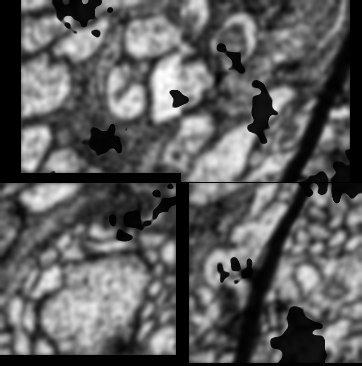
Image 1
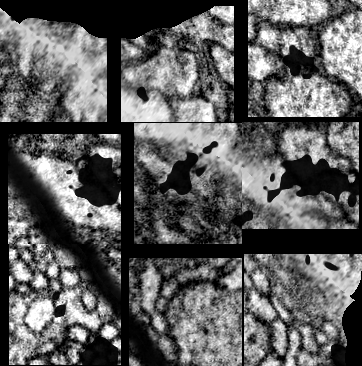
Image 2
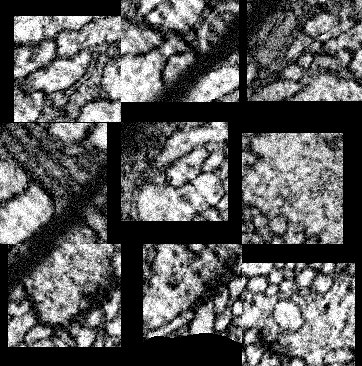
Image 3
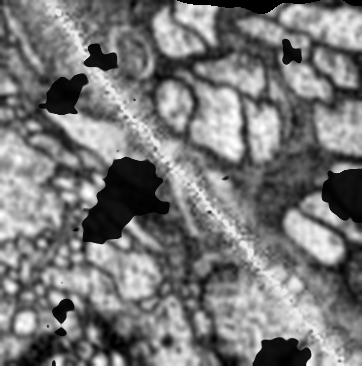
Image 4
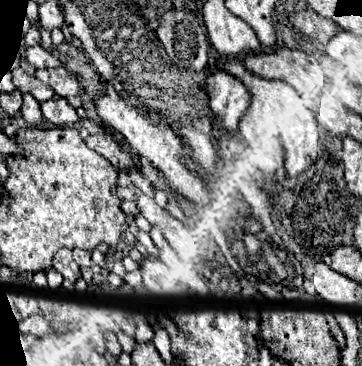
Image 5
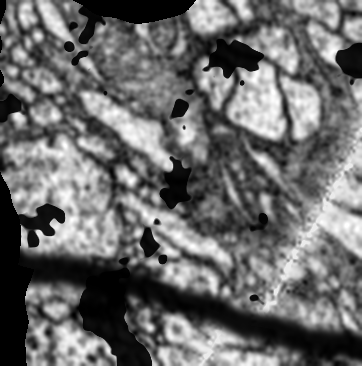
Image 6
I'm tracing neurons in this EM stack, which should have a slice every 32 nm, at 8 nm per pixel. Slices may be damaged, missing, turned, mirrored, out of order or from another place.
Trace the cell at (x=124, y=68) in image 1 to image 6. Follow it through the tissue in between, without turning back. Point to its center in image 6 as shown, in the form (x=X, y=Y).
(x=303, y=99)

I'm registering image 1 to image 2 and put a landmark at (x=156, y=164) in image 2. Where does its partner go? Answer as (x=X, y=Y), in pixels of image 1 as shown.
(x=178, y=141)

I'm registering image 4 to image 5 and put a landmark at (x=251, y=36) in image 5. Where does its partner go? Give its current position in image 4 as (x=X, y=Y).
(x=198, y=44)

